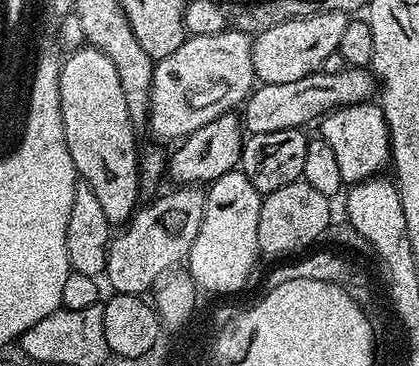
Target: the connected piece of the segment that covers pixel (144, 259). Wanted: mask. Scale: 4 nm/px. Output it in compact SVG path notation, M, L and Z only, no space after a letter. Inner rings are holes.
M180 186L174 191L167 196L159 195L153 202L143 203L130 223L119 231L122 233L111 239L104 276L110 279L115 293L127 292L133 296L149 293L161 276L177 269L181 265L178 263L189 257L200 222L204 222L206 194L198 186Z

